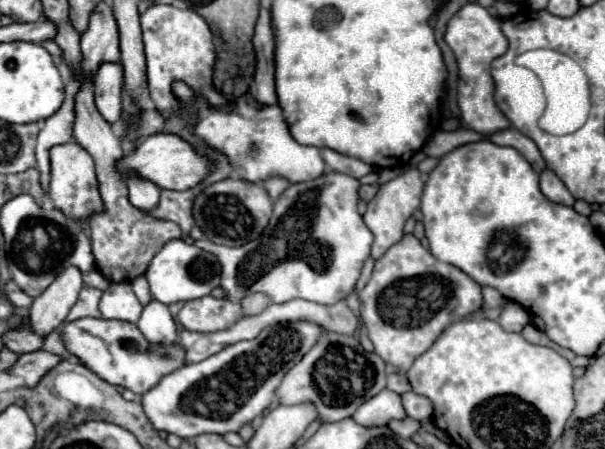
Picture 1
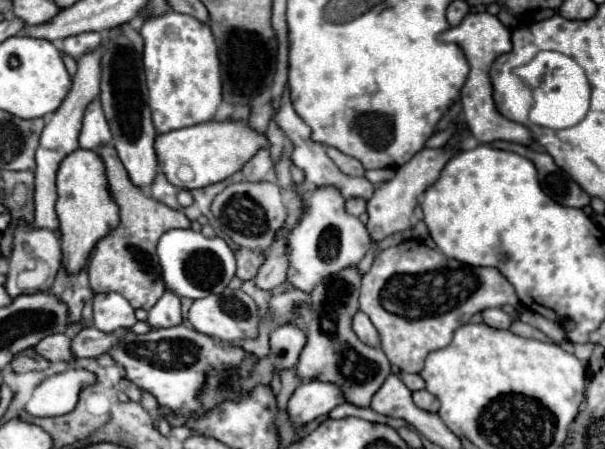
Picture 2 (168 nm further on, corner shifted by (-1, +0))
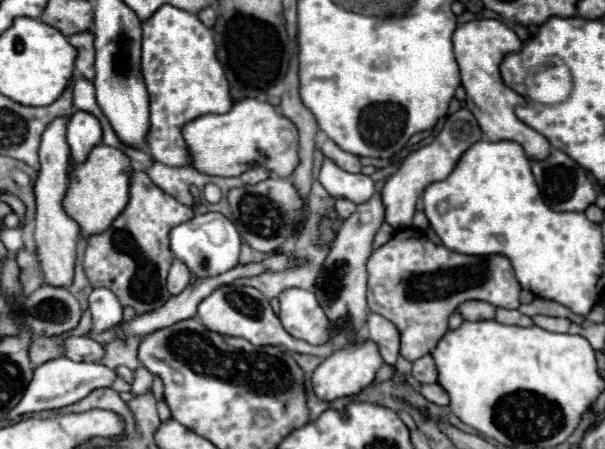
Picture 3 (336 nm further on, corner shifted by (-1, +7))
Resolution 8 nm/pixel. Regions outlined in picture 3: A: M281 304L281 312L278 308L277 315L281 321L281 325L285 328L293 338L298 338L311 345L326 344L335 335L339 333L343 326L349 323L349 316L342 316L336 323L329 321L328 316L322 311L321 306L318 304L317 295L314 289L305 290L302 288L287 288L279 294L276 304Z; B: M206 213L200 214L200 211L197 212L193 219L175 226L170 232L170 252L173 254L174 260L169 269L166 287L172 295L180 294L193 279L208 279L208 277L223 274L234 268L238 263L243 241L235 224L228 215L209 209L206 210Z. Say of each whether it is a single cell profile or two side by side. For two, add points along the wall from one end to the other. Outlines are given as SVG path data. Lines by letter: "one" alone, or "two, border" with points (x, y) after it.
A: one
B: two, border (174, 259), (180, 259), (188, 268), (193, 278)

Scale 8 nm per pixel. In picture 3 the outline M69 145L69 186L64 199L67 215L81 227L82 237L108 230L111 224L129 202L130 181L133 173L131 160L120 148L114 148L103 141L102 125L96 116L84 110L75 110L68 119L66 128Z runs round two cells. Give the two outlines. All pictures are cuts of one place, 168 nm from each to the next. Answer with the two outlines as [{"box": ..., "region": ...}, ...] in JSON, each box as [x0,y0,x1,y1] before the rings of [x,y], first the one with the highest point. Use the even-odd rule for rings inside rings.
[{"box":[66,109,102,164],"region":[[[77,109],[68,119],[66,138],[70,164],[81,164],[87,161],[93,147],[102,144],[102,125],[93,114]]]},{"box":[64,143,132,239],"region":[[[104,143],[93,147],[87,161],[70,164],[69,186],[64,199],[64,208],[67,215],[81,227],[82,237],[87,239],[92,234],[110,229],[113,220],[123,212],[129,202],[132,173],[129,157],[120,148]]]}]

